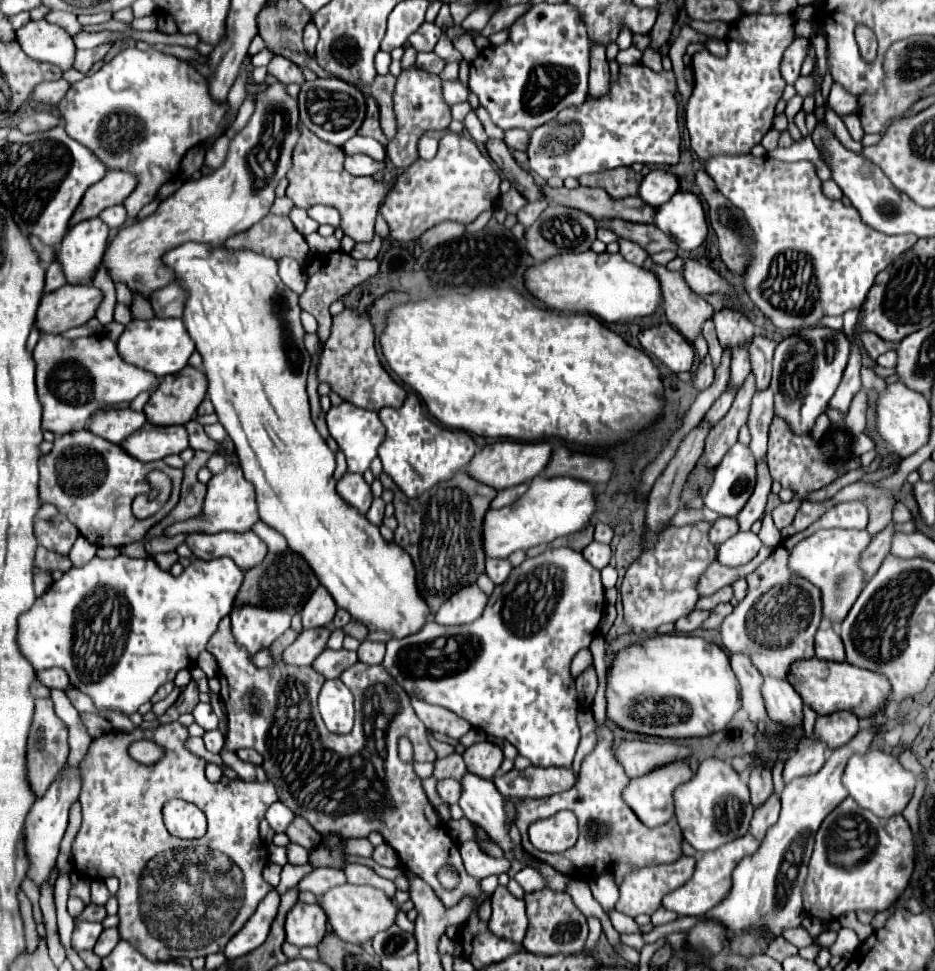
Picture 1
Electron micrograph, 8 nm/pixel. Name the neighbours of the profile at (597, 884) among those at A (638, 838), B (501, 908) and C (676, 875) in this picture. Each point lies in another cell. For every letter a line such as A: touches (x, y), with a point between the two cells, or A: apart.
A: touches (604, 873)
B: apart
C: touches (618, 896)

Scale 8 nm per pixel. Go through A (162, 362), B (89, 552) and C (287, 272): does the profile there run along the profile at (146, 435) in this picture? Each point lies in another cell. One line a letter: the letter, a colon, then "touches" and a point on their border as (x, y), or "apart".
A: apart
B: apart
C: apart

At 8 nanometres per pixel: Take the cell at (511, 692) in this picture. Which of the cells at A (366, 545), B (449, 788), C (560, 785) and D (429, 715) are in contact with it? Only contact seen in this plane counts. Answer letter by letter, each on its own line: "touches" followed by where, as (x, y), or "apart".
A: touches (412, 633)
B: apart
C: touches (550, 766)
D: touches (445, 709)

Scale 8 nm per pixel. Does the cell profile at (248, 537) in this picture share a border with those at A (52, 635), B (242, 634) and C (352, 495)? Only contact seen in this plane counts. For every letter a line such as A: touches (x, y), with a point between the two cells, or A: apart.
A: touches (218, 557)
B: apart
C: apart

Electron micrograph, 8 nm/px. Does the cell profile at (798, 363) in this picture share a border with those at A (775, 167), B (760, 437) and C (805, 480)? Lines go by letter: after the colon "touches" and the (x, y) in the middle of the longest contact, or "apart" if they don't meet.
A: touches (803, 328)
B: touches (772, 401)
C: touches (790, 429)

